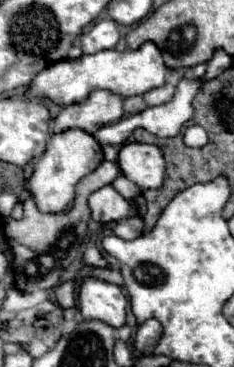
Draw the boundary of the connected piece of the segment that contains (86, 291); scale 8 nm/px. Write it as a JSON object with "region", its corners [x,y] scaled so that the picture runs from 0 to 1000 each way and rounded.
{"region":[[[359,760],[333,798],[342,853],[359,869],[410,869],[504,896],[538,880],[538,809],[504,777]]]}

